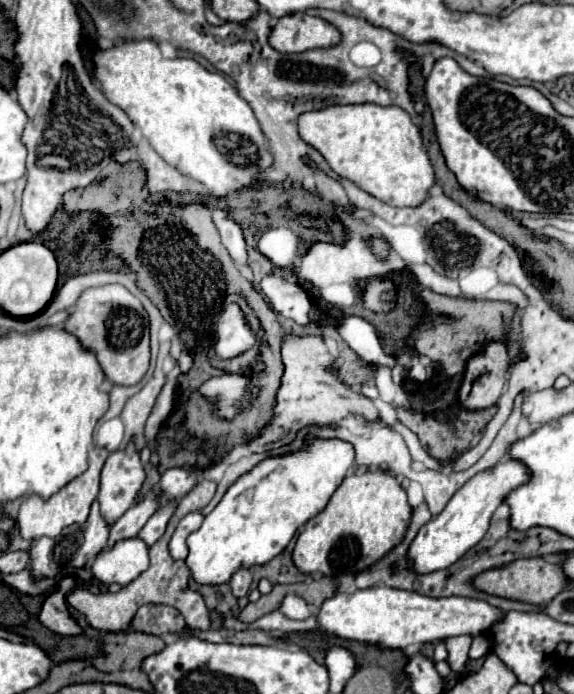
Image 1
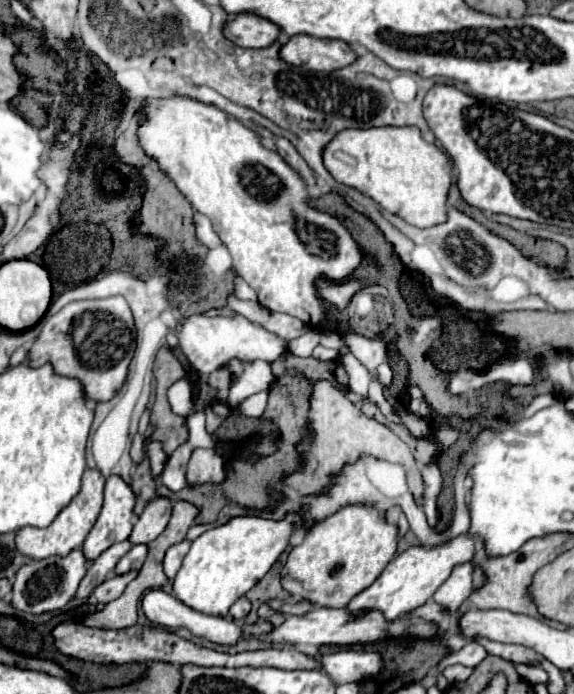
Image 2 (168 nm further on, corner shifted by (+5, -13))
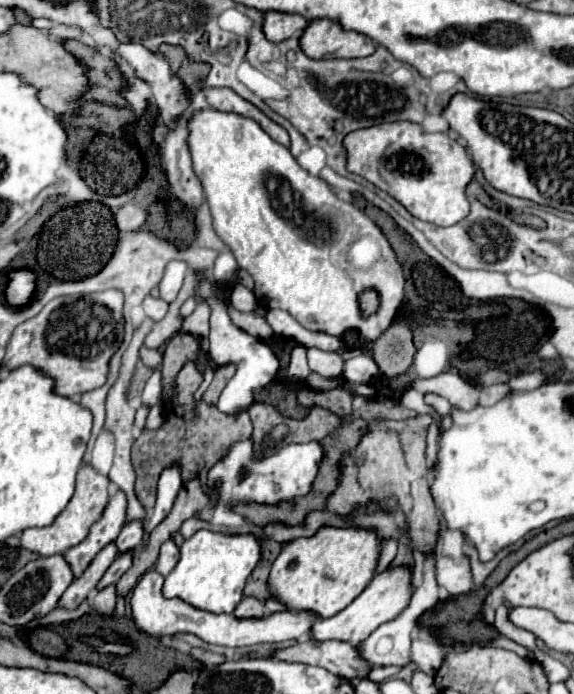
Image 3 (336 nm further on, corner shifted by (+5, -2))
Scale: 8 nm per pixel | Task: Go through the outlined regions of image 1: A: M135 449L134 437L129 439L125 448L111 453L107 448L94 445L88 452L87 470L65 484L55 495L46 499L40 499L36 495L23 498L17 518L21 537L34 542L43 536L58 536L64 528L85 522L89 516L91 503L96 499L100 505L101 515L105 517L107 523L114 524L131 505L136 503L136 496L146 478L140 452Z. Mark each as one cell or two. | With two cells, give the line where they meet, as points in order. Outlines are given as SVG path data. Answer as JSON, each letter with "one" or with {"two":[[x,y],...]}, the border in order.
{"A":{"two":[[109,453],[100,471],[99,489],[96,498]]}}

